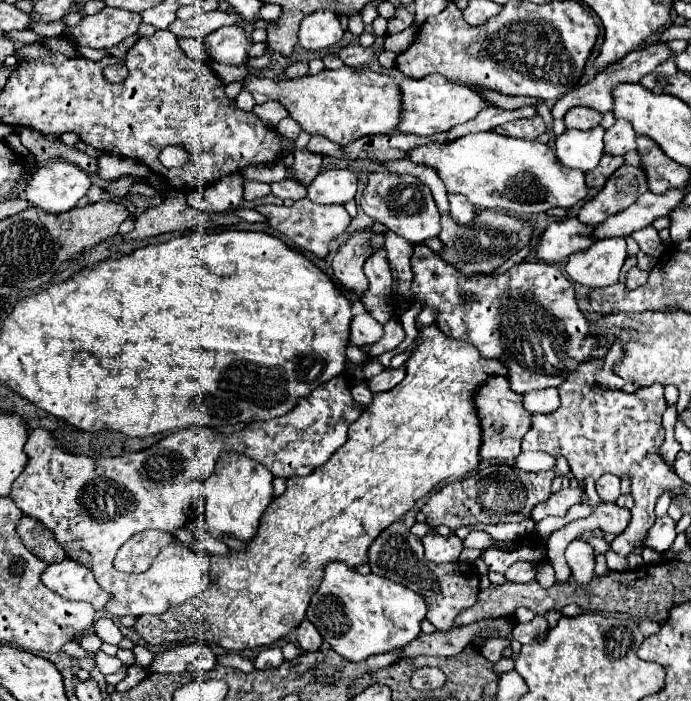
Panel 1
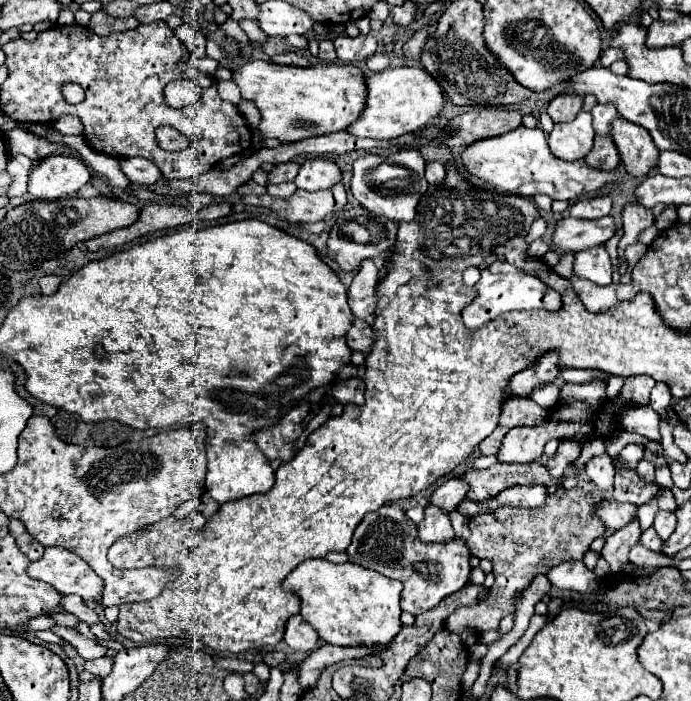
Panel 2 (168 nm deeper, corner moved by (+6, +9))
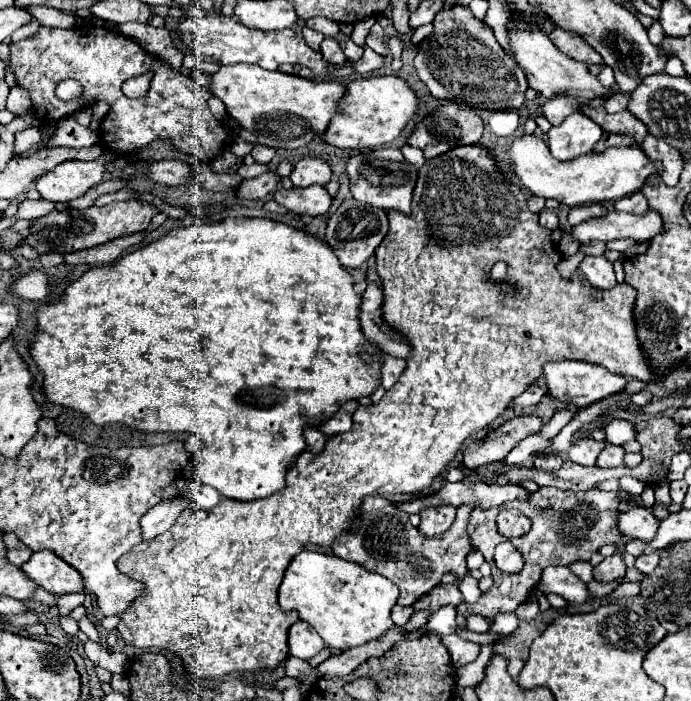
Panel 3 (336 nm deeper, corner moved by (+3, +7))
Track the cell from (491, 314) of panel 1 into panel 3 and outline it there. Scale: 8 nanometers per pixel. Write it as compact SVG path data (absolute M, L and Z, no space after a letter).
M536 382L536 384L532 384L532 386L528 386L526 388L526 392L522 392L514 402L518 404L518 406L534 406L534 404L538 404L540 402L540 398L546 394L546 386L544 386L544 382Z

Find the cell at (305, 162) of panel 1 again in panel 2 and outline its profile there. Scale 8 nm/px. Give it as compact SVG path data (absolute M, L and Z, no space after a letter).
M285 162L275 164L275 168L269 172L269 184L281 184L281 182L293 182L297 176L297 170L301 166L297 162Z

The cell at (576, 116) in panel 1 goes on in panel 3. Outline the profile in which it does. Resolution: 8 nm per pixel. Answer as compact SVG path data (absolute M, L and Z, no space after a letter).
M556 96L556 98L546 100L542 106L542 114L552 126L562 124L564 118L576 110L578 110L578 100L574 96Z

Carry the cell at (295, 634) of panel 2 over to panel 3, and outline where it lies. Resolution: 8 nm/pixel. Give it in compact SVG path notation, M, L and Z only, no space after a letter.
M298 620L290 628L288 644L290 644L290 656L302 660L310 660L324 648L324 640L320 638L320 634L308 622L302 620Z

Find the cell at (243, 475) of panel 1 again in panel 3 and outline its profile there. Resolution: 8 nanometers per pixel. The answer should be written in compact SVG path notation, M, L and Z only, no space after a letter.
M226 218L220 222L209 224L201 219L196 219L195 222L183 228L176 228L176 230L170 230L166 236L162 236L160 240L132 252L132 254L126 254L122 258L118 258L116 262L112 264L106 264L106 266L94 266L90 270L86 270L76 282L72 282L68 288L66 288L66 294L64 294L64 300L60 304L44 304L40 306L38 310L38 328L40 332L36 334L34 338L34 344L30 348L32 356L34 356L34 362L38 364L38 368L44 372L44 392L46 392L46 398L54 404L62 404L62 406L68 406L72 410L78 410L82 414L86 414L94 424L102 426L102 424L112 424L112 422L122 422L130 428L136 428L136 430L142 430L142 432L188 432L188 434L196 434L200 436L202 444L208 448L208 456L205 457L202 454L203 460L198 462L194 466L194 475L200 478L202 482L210 484L212 488L216 488L224 498L234 498L234 500L258 500L258 498L266 498L278 490L284 488L284 478L286 478L286 472L290 468L290 464L296 462L296 456L300 456L300 452L306 450L306 442L304 442L304 428L306 426L320 426L324 420L328 420L336 408L340 408L342 400L358 400L362 396L370 396L378 386L380 386L380 362L364 362L360 358L360 354L380 354L382 350L372 344L370 340L366 340L366 336L362 334L360 330L360 320L358 320L358 314L360 314L360 294L354 292L354 278L352 274L340 266L340 262L336 260L336 256L332 254L332 250L326 246L324 240L318 240L316 236L308 234L308 232L302 232L302 230L296 230L288 224L282 224L282 222L274 222L270 218Z

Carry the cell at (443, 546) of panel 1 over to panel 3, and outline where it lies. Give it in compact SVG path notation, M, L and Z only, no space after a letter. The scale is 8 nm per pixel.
M432 506L432 508L426 508L424 512L420 512L422 522L420 522L418 530L424 536L438 536L438 534L446 532L452 526L454 516L456 516L456 508L452 508L452 506Z

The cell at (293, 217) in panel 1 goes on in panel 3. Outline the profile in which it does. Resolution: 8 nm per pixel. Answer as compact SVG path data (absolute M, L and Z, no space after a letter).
M306 186L306 188L292 188L292 190L284 190L278 188L272 196L278 204L286 206L290 212L300 214L300 216L320 216L326 214L332 198L328 194L328 190L324 186Z

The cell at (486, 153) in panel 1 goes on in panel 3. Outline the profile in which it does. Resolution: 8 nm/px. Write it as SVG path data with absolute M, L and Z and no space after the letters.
M524 134L516 138L510 148L512 170L518 180L530 194L542 198L554 198L566 206L580 206L592 202L620 200L628 194L638 192L652 176L660 176L660 164L648 160L640 146L628 148L608 148L606 152L590 152L588 156L580 156L576 160L560 162L550 156L546 142L536 134Z

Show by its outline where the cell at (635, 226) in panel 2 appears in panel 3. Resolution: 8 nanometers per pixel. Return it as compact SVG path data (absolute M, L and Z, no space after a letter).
M636 192L636 194L630 194L630 196L624 196L620 200L614 202L614 208L618 212L630 212L630 214L644 214L648 210L648 202L644 200L644 194L642 192Z

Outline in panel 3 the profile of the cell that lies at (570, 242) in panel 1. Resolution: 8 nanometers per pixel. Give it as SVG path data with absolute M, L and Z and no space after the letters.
M648 210L646 214L620 214L620 212L608 212L602 218L588 220L572 226L572 236L586 244L590 240L616 240L616 238L632 238L636 242L652 240L656 234L664 230L662 216L656 210Z

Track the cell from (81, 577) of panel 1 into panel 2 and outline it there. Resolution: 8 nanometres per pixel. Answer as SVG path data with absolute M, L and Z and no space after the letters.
M45 548L43 558L31 562L27 572L31 578L51 584L61 594L77 594L83 600L101 598L101 578L85 560L63 548Z

